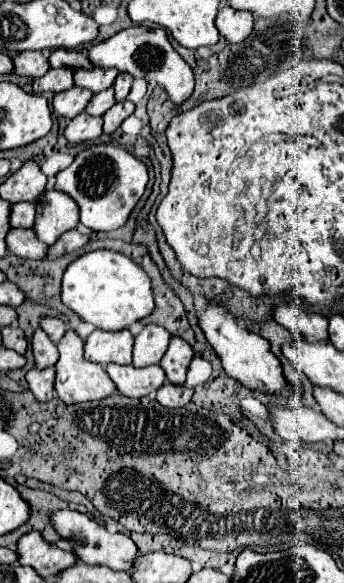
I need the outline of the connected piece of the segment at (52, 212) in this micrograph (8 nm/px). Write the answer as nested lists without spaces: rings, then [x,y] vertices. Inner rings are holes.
[[[46,190],[44,202],[40,206],[42,214],[38,214],[34,232],[48,246],[56,244],[64,232],[76,228],[80,222],[78,204],[74,204],[74,200],[70,200],[70,196],[64,192]]]

